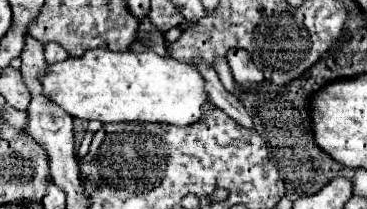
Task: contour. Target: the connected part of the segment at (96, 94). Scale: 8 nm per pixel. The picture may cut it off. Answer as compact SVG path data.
M87 51L83 57L69 57L57 65L47 65L47 73L41 79L43 93L63 107L71 117L77 119L99 119L101 123L113 121L141 121L141 123L165 123L175 127L187 127L203 119L203 107L209 103L205 91L205 79L195 65L179 63L173 57L161 57L153 51L133 53L133 51Z

